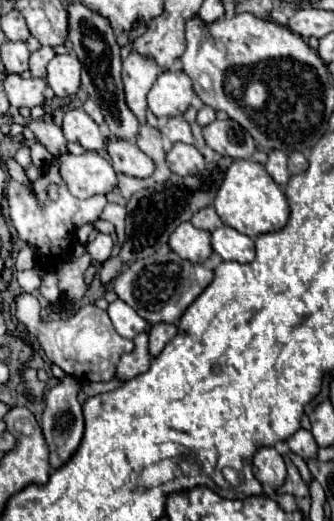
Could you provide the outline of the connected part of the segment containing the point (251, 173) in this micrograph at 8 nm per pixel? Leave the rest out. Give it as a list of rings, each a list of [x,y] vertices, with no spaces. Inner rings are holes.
[[[234,160],[216,194],[214,208],[226,226],[232,226],[234,230],[250,238],[258,238],[260,234],[282,230],[290,216],[288,200],[282,188],[266,174],[264,166],[254,160]]]

